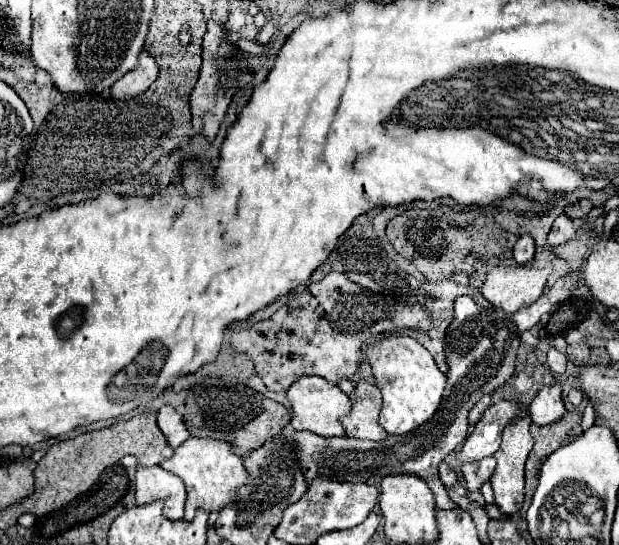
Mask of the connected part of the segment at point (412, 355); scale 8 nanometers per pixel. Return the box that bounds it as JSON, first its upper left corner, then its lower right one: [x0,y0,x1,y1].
[367,335,447,435]

